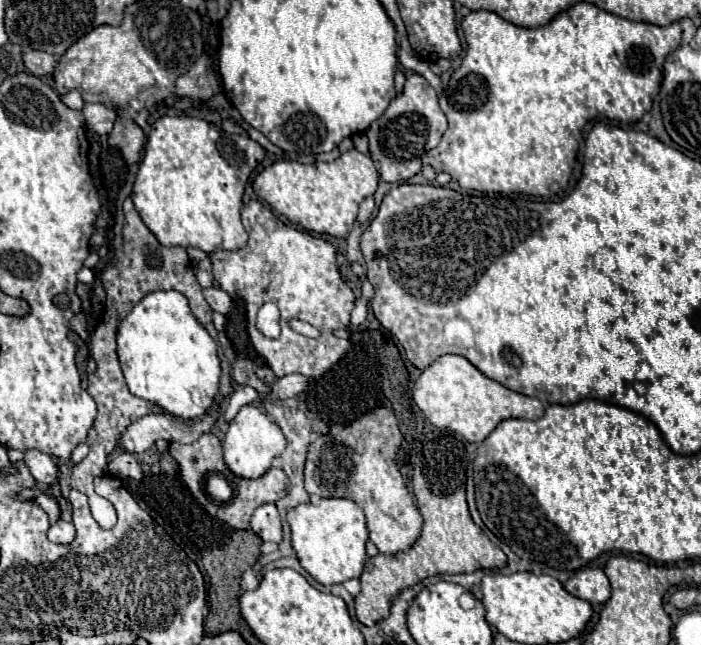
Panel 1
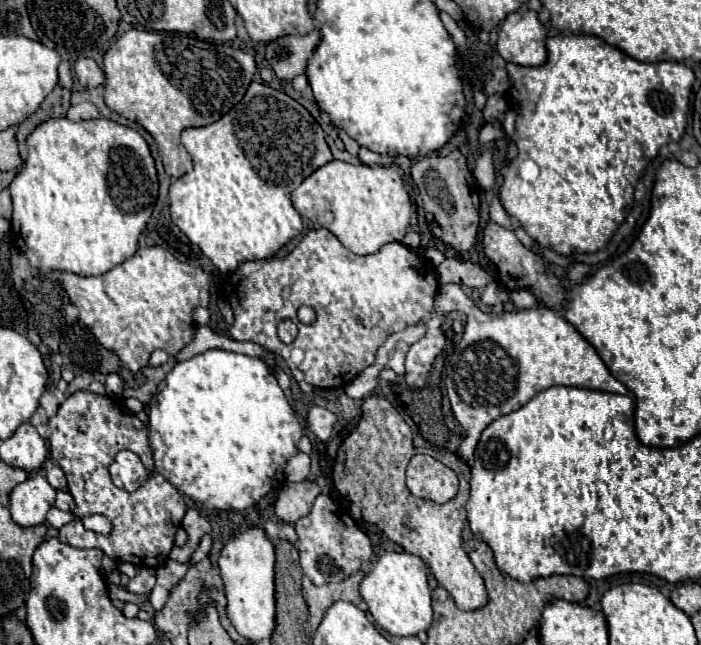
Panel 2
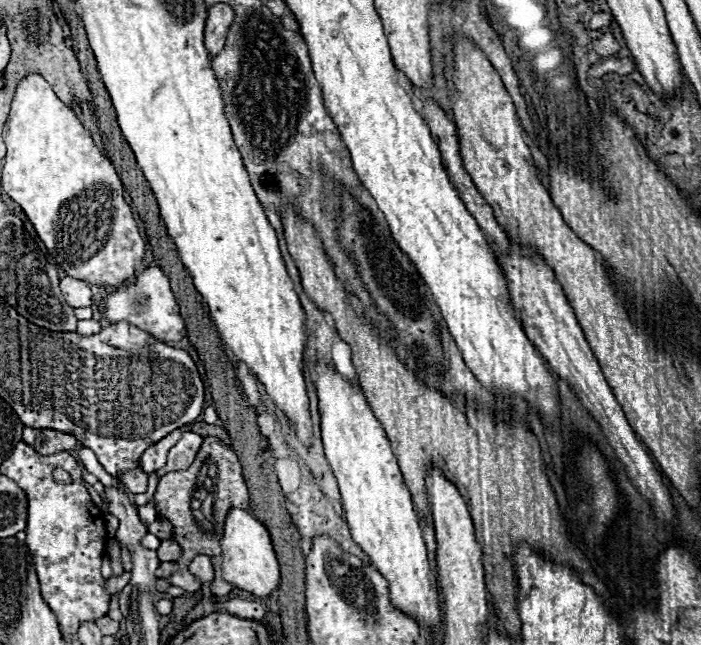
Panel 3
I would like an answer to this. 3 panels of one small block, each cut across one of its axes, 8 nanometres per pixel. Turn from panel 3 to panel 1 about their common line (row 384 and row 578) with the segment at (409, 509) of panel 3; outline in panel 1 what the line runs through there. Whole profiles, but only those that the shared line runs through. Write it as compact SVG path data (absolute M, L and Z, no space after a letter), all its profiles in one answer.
M310 495L310 502L288 512L292 528L292 546L302 568L320 584L342 584L350 578L360 578L366 562L366 518L356 502L345 498L320 498Z

